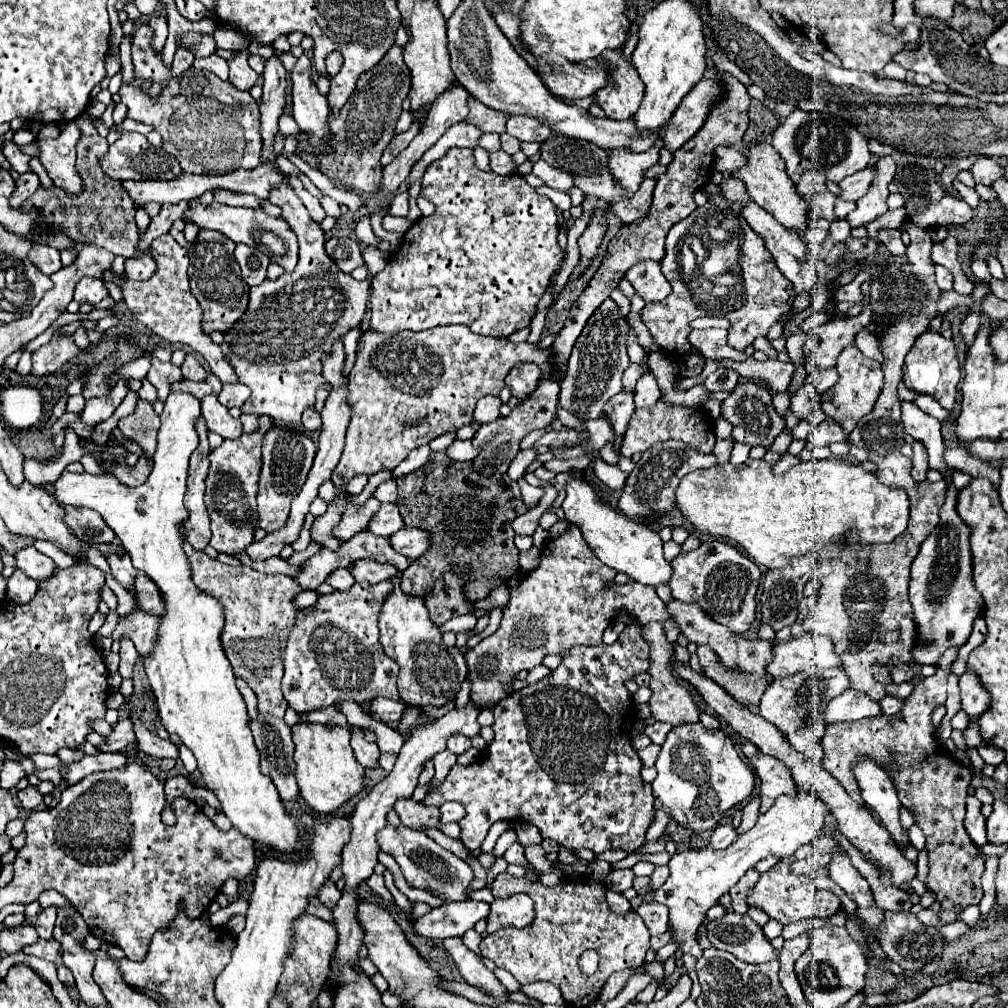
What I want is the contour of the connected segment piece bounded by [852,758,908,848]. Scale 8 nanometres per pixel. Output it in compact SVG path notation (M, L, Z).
M862 758L852 766L852 774L862 792L862 800L876 810L882 820L882 826L890 832L890 836L894 836L898 848L902 848L908 842L908 834L900 824L900 802L886 770L880 768L872 758Z

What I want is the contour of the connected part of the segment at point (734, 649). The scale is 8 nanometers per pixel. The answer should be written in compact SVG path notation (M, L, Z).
M672 600L672 602L666 604L666 610L668 610L670 618L676 620L676 624L678 624L680 630L682 630L682 634L684 634L690 642L694 642L694 644L698 644L698 646L702 646L702 644L710 646L710 648L722 658L722 664L724 664L724 666L740 668L740 670L750 670L750 672L756 672L756 674L760 674L760 676L766 676L766 674L762 674L762 666L766 666L766 662L770 660L770 646L774 646L770 640L758 640L758 638L756 638L756 640L748 640L748 638L744 638L744 636L738 636L738 634L730 632L726 626L714 622L714 620L712 620L700 606L696 606L696 604L686 604L686 602L680 602L680 600Z

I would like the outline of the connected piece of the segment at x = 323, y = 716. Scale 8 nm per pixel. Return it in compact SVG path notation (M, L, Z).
M326 708L326 710L316 710L316 712L308 712L308 714L302 714L302 718L310 718L310 722L326 722L330 726L348 726L348 720L334 708Z

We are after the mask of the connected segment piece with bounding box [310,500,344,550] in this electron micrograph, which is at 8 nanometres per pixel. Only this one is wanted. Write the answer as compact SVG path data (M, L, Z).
M338 500L334 506L328 508L328 512L326 512L324 516L316 518L314 524L312 524L312 528L310 528L312 540L324 544L324 546L330 548L330 550L338 550L338 546L342 546L342 542L332 536L332 528L340 522L342 512L344 512L344 502Z

